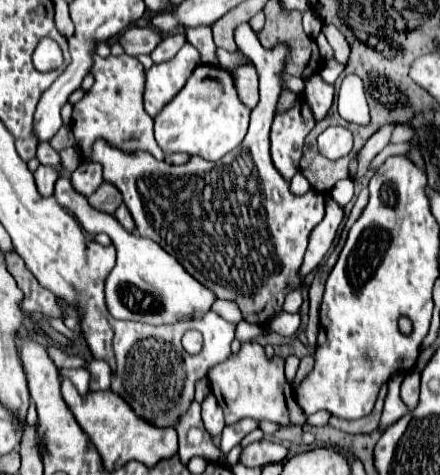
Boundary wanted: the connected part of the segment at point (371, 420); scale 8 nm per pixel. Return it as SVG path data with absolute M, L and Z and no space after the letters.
M385 388L379 390L377 402L375 402L375 408L373 408L371 414L367 414L363 418L357 418L357 420L343 420L343 418L331 416L329 424L333 428L337 428L337 430L347 432L347 434L369 434L369 432L377 430L377 426L379 426L379 418L381 418L381 410L383 410L383 400L385 400Z

